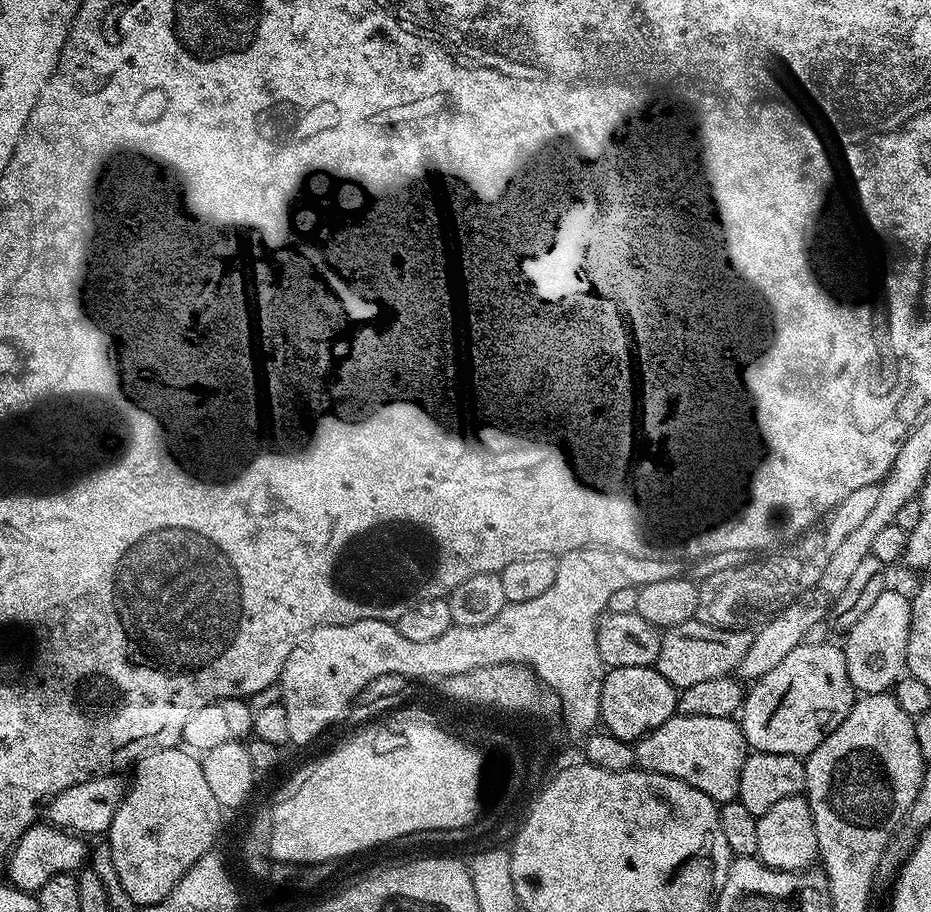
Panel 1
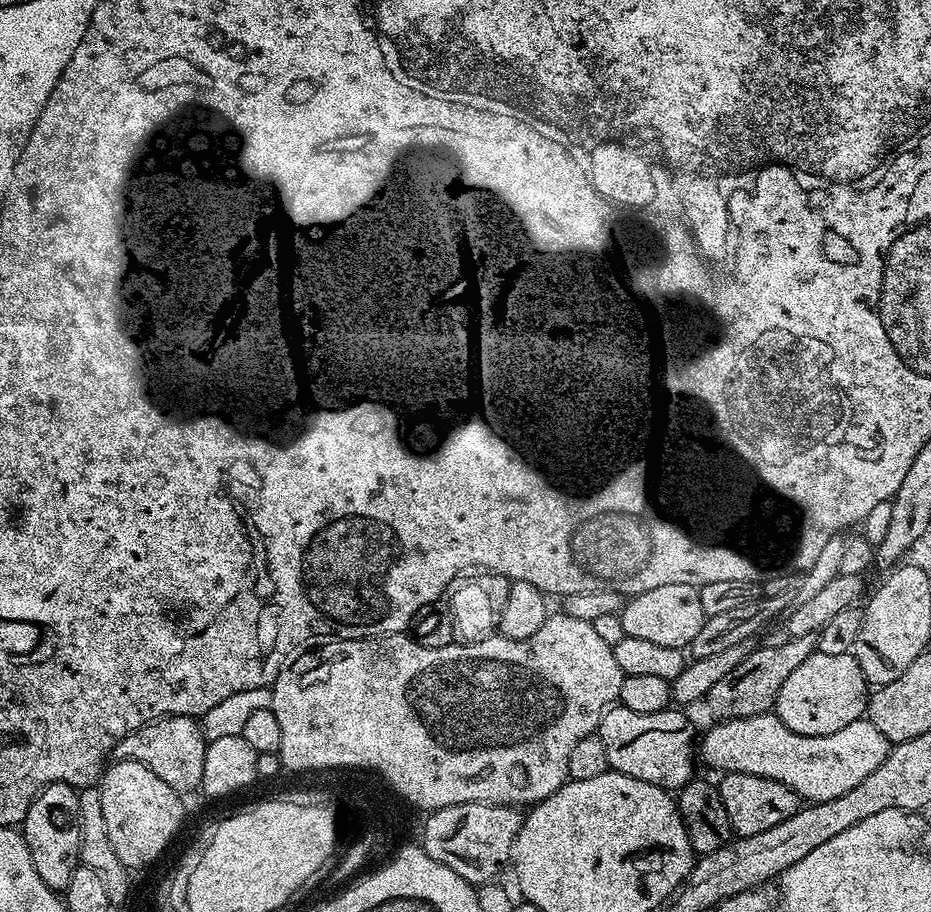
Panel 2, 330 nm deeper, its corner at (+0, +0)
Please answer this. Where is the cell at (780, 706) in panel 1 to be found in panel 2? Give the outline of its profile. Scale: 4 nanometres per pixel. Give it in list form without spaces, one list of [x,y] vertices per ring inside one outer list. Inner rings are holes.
[[[813,652],[786,682],[782,682],[782,690],[778,690],[778,698],[774,705],[774,714],[794,734],[817,736],[818,734],[834,734],[834,730],[842,730],[842,726],[850,726],[850,722],[861,719],[868,711],[870,685],[862,674],[862,666],[858,666],[852,652],[846,654],[822,654]]]

